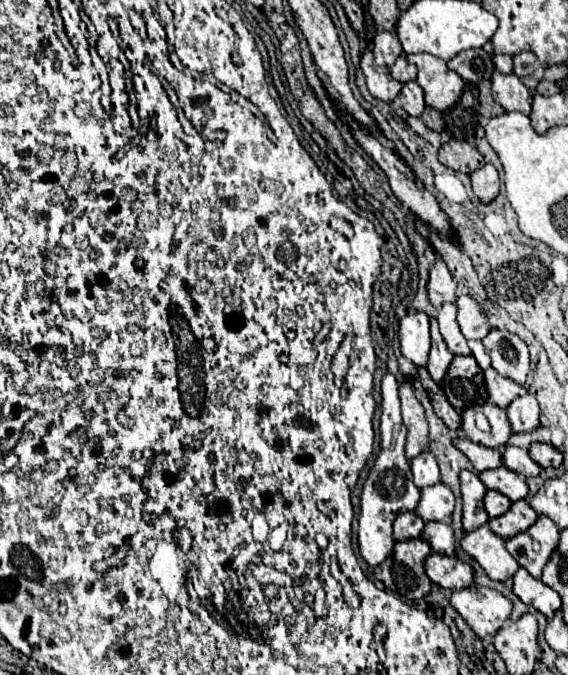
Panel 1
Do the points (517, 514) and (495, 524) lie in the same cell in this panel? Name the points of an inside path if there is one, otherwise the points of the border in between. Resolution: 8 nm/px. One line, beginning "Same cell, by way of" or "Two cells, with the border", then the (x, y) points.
Same cell, by way of (500, 530), (495, 526)

